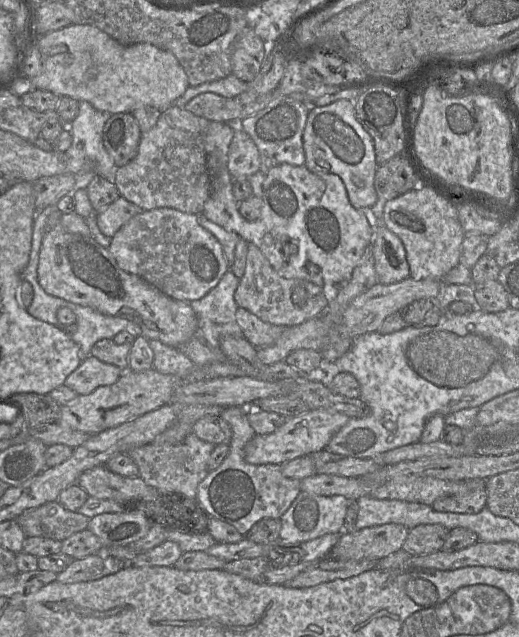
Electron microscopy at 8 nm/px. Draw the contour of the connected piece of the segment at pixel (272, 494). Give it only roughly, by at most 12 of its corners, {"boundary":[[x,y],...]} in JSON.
{"boundary":[[246,407],[222,409],[229,453],[198,484],[209,517],[243,536],[301,492],[281,465],[253,465]]}

